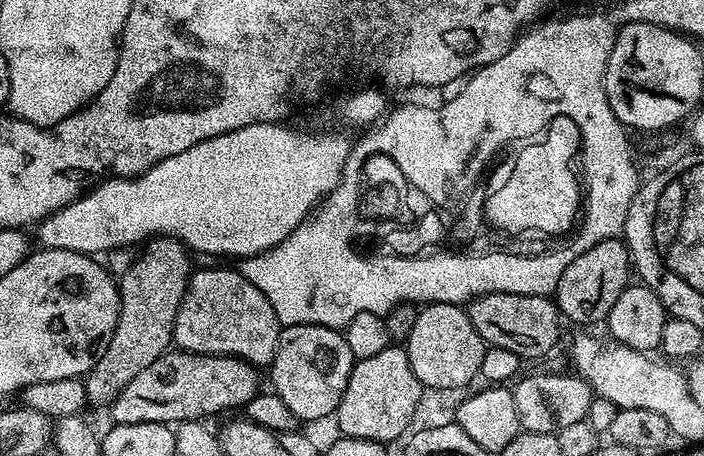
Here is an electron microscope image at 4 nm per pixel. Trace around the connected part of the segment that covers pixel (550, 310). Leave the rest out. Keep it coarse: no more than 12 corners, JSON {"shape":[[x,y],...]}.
{"shape":[[477,296],[466,308],[489,348],[544,356],[562,317],[547,296]]}

